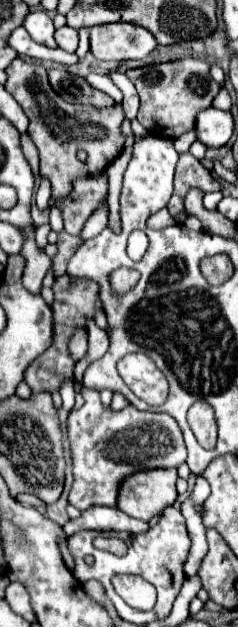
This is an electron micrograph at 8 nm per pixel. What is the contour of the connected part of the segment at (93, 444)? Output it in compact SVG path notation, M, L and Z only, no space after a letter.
M82 386L84 406L68 414L68 440L72 452L74 482L68 494L68 502L78 510L90 506L114 506L120 478L154 466L176 468L186 462L186 446L176 420L170 414L140 412L126 406L120 412L102 408L100 392Z

